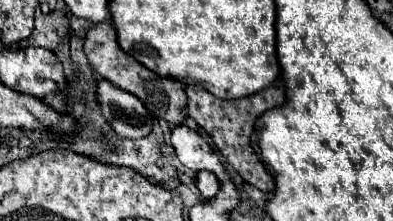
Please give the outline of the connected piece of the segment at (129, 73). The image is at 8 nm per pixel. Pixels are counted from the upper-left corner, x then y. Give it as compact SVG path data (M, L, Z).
M109 21L99 23L99 25L95 25L93 29L87 31L87 37L85 37L85 55L89 57L89 63L93 65L95 73L99 73L109 83L121 87L123 91L139 97L153 117L165 119L165 121L169 121L173 125L181 125L187 119L187 113L185 113L185 105L187 105L185 85L179 83L179 81L161 77L161 75L157 75L157 73L153 73L149 69L145 69L145 65L141 65L131 55L127 55L117 45L117 31L113 29L113 25Z

